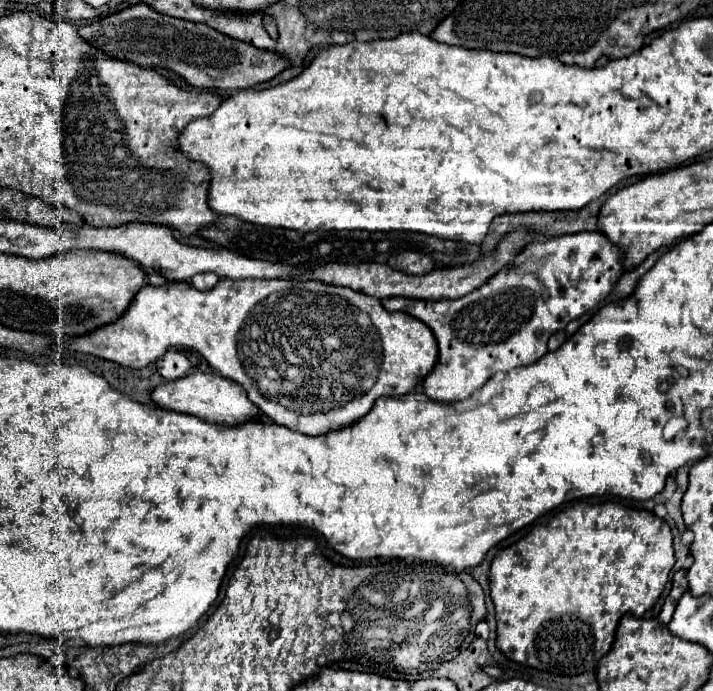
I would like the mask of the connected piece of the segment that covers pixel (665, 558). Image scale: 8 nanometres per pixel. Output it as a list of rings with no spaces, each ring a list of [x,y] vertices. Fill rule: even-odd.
[[[580,501],[580,503],[568,505],[562,511],[558,511],[548,525],[534,525],[526,537],[502,549],[502,553],[494,557],[490,567],[490,597],[496,609],[496,623],[498,623],[496,647],[502,651],[502,655],[506,655],[508,659],[514,659],[516,663],[522,663],[526,667],[534,667],[540,671],[548,671],[554,675],[580,675],[580,673],[592,671],[596,669],[596,661],[600,661],[604,653],[608,653],[608,647],[612,645],[612,637],[620,617],[624,613],[634,613],[636,617],[642,617],[648,609],[652,609],[660,593],[664,591],[664,585],[668,581],[672,567],[674,567],[674,549],[672,549],[670,527],[666,521],[658,519],[652,511],[636,511],[612,501],[596,503],[596,505],[588,505]]]

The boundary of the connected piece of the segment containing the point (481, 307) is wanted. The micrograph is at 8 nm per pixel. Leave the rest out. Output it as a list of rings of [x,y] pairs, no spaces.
[[[586,231],[576,235],[538,239],[530,243],[520,253],[520,261],[496,273],[480,289],[450,301],[446,313],[436,313],[432,309],[434,303],[426,299],[388,297],[382,303],[388,311],[406,311],[408,315],[426,323],[438,341],[438,361],[424,379],[424,393],[436,401],[462,401],[470,397],[478,387],[482,387],[494,373],[530,365],[538,361],[544,353],[548,353],[546,343],[550,333],[562,331],[570,321],[598,307],[616,287],[624,271],[624,253],[620,251],[620,247],[608,241],[602,231]]]

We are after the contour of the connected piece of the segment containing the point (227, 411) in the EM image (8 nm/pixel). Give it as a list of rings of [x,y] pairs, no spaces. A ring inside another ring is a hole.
[[[196,371],[182,379],[166,381],[152,391],[152,401],[164,409],[172,409],[178,413],[188,413],[208,423],[222,423],[222,425],[238,425],[240,421],[248,421],[252,417],[260,417],[260,411],[248,401],[242,385],[220,377],[218,373],[202,373]]]

